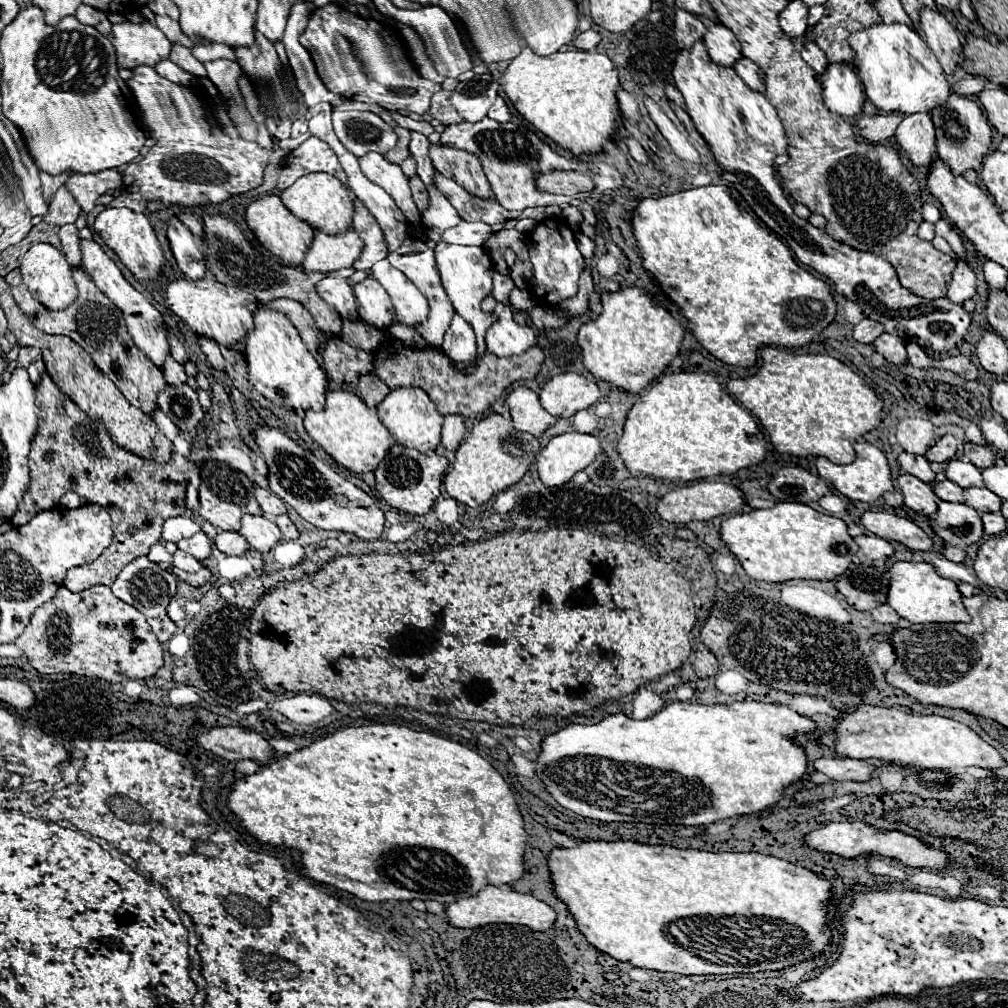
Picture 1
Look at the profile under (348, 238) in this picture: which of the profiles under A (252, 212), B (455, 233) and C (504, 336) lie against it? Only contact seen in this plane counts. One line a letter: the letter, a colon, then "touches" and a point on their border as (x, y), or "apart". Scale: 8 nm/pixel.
A: touches (307, 248)
B: apart
C: apart

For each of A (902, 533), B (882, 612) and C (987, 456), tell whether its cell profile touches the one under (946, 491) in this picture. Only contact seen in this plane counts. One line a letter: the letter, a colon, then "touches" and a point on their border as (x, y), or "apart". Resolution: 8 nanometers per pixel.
A: apart
B: apart
C: apart

